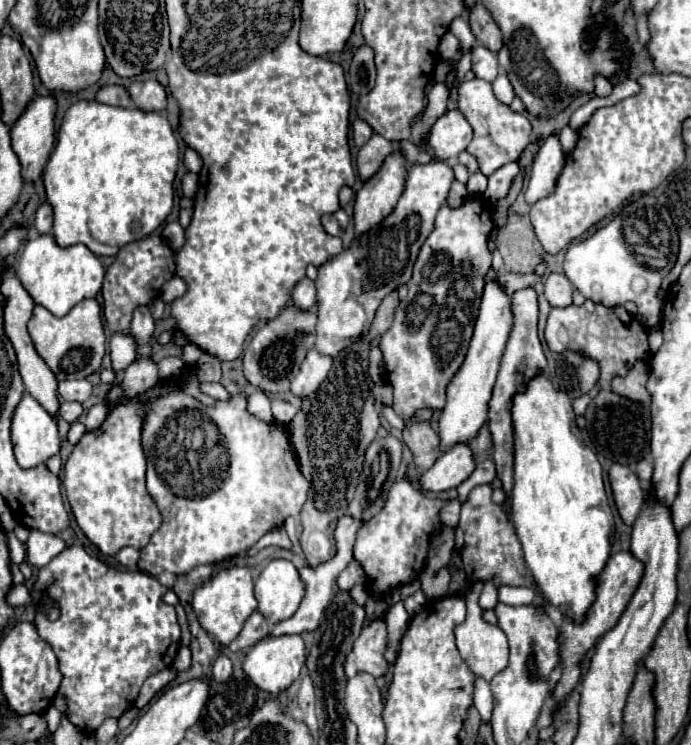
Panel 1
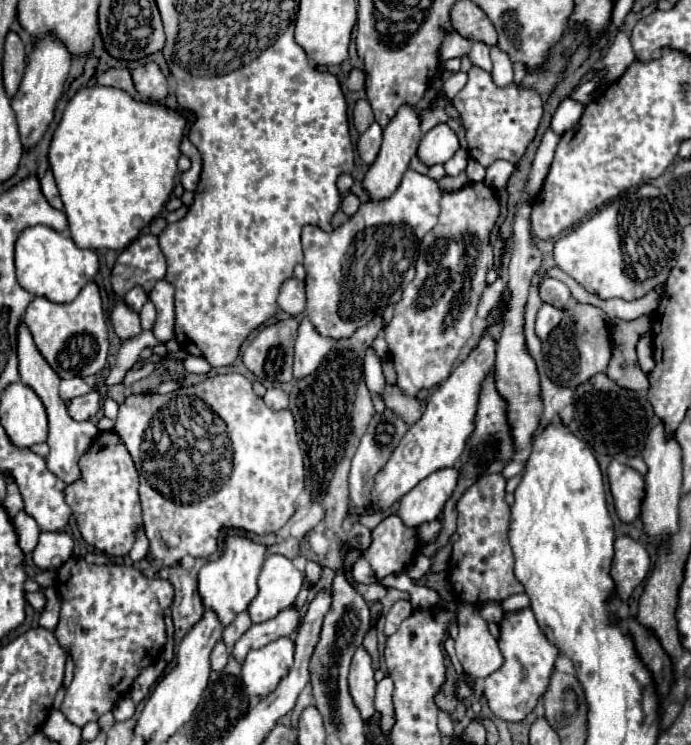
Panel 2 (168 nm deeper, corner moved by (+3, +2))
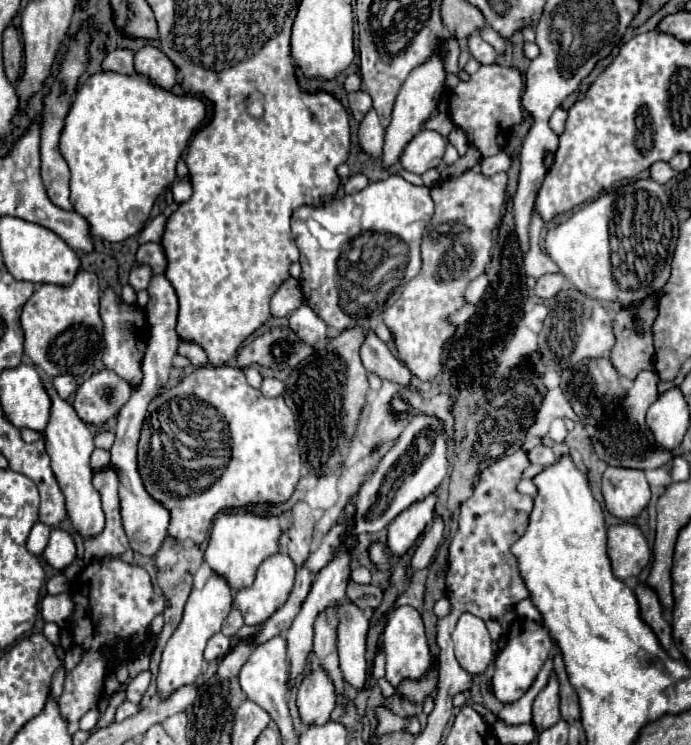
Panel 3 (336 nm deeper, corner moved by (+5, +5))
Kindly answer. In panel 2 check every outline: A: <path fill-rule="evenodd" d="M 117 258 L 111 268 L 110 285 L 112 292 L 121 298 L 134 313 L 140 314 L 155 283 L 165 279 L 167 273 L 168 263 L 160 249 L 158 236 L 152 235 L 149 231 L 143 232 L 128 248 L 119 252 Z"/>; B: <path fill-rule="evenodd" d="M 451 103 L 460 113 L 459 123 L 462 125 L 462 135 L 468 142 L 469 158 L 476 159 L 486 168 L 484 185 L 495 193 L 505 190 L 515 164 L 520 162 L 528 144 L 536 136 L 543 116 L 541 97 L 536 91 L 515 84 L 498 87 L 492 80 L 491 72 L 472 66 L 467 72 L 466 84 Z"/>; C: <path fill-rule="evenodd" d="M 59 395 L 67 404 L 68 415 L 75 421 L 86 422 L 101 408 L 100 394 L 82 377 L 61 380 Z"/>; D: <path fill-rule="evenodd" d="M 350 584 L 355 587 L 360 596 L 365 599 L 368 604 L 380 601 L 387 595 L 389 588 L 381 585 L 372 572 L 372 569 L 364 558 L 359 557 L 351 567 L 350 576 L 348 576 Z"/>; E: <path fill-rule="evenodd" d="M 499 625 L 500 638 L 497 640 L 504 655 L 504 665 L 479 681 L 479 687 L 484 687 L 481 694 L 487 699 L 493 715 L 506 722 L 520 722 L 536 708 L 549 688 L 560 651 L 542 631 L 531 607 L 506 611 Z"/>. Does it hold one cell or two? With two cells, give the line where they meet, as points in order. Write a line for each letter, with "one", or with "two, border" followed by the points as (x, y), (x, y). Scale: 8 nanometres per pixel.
A: two, border (148, 294), (137, 285), (133, 286), (121, 298)
B: two, border (514, 164), (509, 160), (499, 159), (492, 162), (486, 168)
C: two, border (93, 389), (85, 394), (76, 396), (67, 404)
D: two, border (350, 574), (359, 583), (377, 581)
E: one

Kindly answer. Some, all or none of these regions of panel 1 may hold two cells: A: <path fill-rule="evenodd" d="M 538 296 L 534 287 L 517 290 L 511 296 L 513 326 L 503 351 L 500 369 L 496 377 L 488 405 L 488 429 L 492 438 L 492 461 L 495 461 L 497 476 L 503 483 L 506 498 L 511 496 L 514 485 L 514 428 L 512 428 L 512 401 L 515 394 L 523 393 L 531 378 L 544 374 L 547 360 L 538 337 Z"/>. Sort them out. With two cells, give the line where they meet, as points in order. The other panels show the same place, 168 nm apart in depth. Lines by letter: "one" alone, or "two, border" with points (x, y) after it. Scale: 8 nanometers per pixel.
A: one

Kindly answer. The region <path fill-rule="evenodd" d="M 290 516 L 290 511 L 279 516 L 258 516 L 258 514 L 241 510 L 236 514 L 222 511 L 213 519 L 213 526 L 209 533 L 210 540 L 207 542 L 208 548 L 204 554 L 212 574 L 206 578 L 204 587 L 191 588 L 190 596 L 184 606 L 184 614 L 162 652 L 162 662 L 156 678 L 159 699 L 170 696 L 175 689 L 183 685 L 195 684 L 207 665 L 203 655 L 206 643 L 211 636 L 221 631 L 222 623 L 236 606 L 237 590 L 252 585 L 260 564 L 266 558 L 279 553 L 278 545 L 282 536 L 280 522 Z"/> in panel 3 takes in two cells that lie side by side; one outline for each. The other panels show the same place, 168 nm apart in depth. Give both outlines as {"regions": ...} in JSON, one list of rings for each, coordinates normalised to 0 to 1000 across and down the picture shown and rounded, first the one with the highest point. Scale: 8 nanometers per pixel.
{"regions":[[[[347,686],[342,690],[317,687],[308,697],[302,715],[304,725],[297,738],[295,750],[307,769],[326,774],[340,793],[365,785],[373,761],[385,749],[404,742],[404,725],[408,719],[407,702],[411,695],[421,693],[415,686],[404,693],[373,693],[365,687]]],[[[307,769],[298,777],[295,788],[276,789],[275,800],[272,800],[269,813],[266,813],[266,824],[263,824],[256,843],[247,851],[246,859],[234,875],[234,889],[232,889],[232,899],[226,910],[230,938],[246,934],[253,925],[265,919],[282,918],[300,893],[294,879],[298,863],[305,854],[320,847],[321,836],[330,828],[330,823],[342,813],[340,797],[343,793],[330,784],[326,774]]]]}

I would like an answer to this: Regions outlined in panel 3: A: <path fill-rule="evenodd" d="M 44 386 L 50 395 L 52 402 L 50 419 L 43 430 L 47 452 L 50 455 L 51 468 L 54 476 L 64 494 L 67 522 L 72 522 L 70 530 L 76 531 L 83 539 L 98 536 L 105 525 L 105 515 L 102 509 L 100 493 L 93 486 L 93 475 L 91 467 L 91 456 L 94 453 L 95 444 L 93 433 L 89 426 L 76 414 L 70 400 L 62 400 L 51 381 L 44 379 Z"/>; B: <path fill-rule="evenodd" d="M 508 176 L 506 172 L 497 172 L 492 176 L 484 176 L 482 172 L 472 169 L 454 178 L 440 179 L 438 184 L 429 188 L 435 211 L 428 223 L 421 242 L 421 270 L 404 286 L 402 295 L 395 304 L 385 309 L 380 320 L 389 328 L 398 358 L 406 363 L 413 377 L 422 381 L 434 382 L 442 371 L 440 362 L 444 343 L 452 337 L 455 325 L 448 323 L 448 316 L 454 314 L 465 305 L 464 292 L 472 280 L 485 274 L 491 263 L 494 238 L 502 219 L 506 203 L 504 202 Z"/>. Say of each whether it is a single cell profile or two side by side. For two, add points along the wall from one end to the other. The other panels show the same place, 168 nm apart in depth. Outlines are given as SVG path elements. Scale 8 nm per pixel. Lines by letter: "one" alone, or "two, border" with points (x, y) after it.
A: one
B: one

